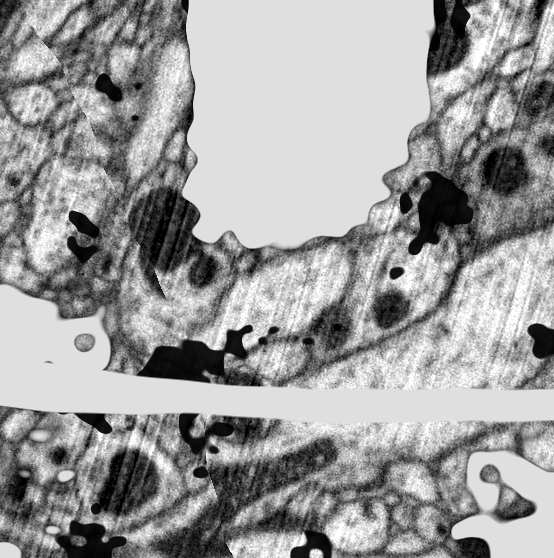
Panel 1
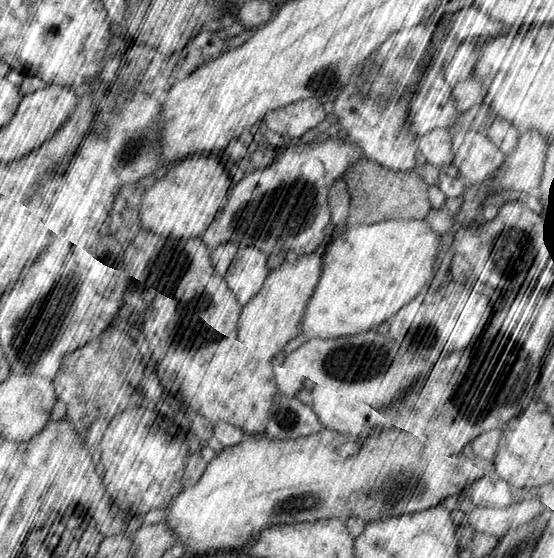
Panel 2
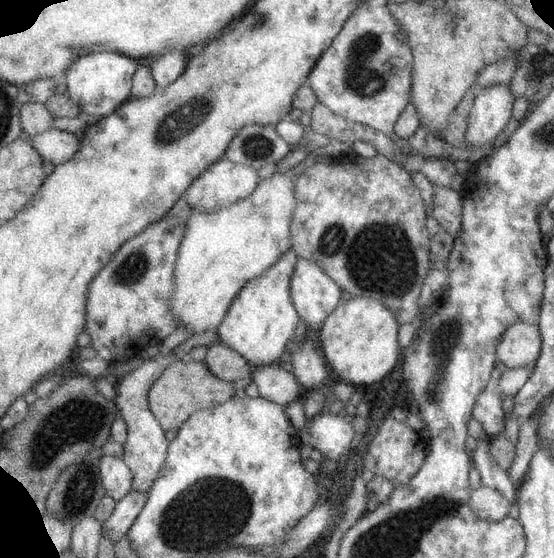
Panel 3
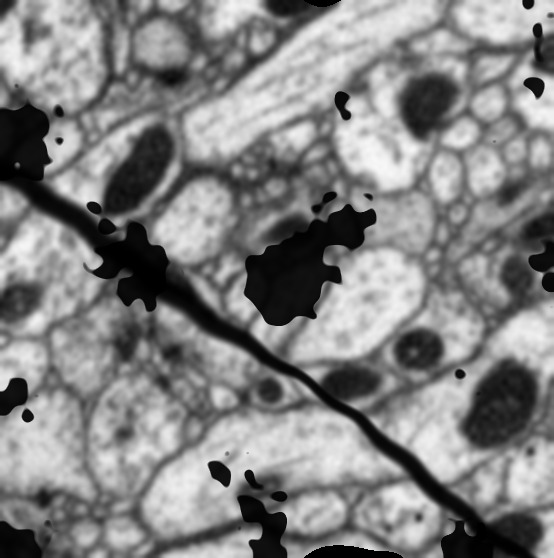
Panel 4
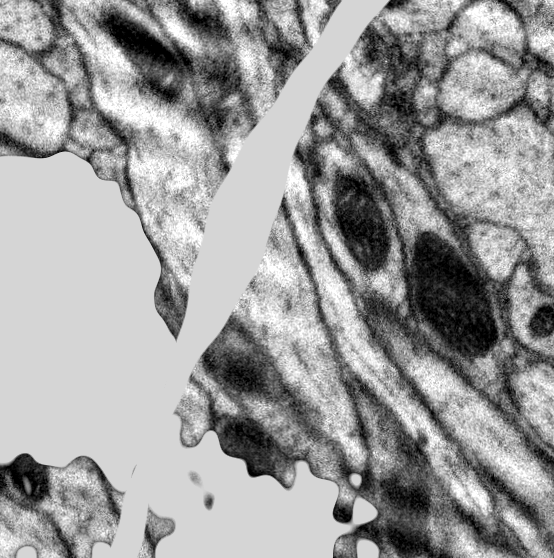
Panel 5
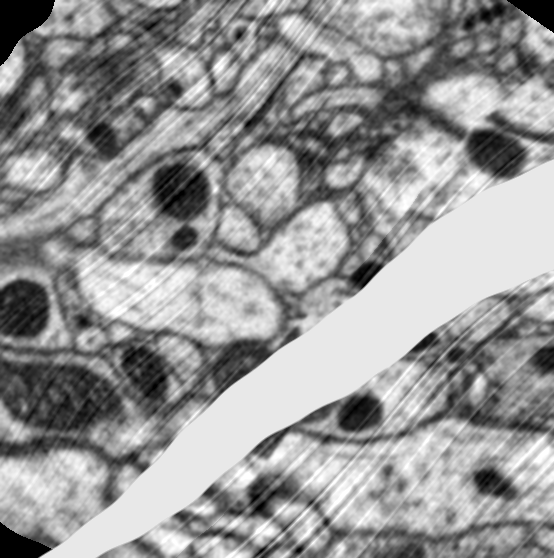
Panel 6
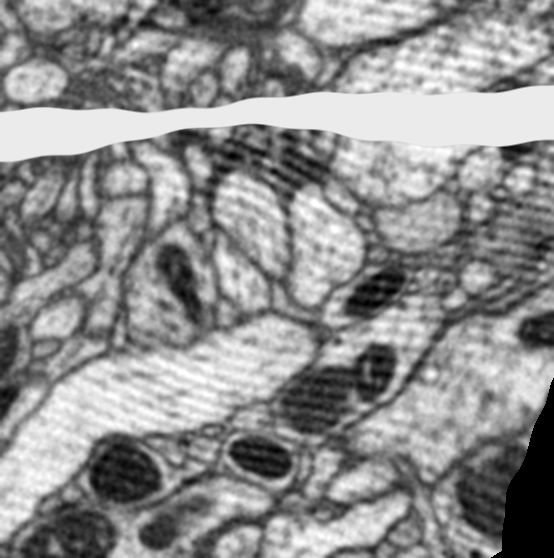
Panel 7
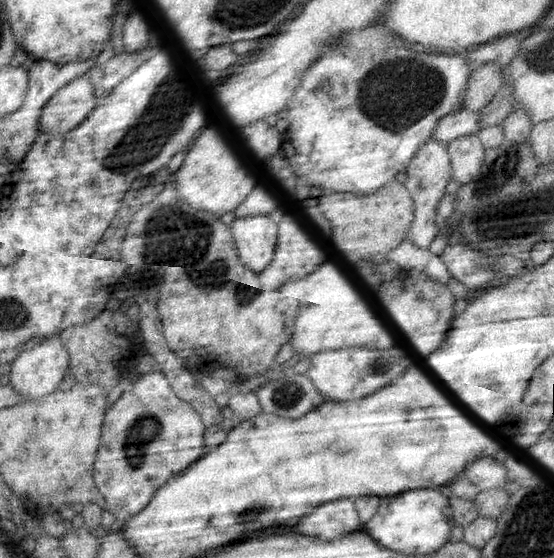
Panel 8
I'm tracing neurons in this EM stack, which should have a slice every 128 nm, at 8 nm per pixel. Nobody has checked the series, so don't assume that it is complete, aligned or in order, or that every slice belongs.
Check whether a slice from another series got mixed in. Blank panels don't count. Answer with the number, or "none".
5

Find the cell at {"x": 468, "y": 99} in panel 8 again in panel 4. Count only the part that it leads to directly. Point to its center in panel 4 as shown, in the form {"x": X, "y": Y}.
{"x": 489, "y": 103}

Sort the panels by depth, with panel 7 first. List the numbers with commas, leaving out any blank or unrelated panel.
7, 6, 1, 3, 8, 4, 2

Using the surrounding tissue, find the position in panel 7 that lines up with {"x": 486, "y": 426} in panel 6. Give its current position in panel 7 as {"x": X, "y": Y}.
{"x": 505, "y": 295}

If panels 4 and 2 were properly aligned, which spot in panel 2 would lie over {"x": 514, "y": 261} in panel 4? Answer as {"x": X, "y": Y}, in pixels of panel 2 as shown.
{"x": 508, "y": 235}

